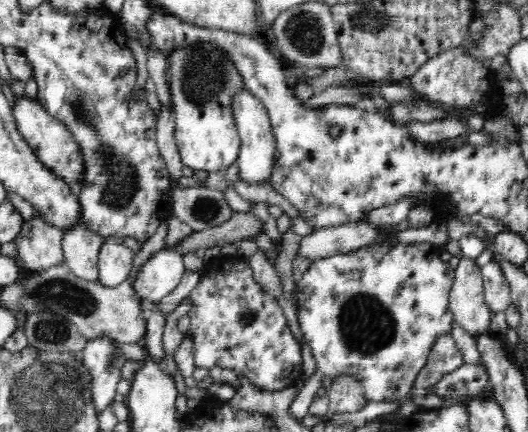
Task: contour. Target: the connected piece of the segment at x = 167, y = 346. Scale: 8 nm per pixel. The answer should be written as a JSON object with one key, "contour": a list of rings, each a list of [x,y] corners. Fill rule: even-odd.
{"contour":[[[189,298],[183,299],[181,304],[171,313],[167,315],[167,323],[165,323],[165,331],[163,333],[163,348],[166,357],[163,361],[163,368],[168,375],[177,375],[178,367],[175,366],[175,351],[177,347],[182,345],[185,334],[178,329],[179,319],[188,316],[190,307]]]}

